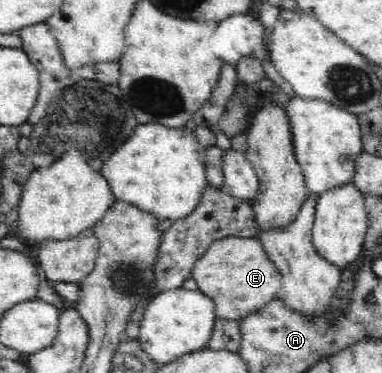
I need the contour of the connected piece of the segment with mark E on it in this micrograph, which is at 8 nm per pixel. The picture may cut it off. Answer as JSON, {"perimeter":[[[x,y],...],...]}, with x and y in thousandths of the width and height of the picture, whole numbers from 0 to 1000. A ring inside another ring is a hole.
{"perimeter":[[[599,635],[558,649],[537,681],[510,700],[503,745],[526,783],[558,802],[565,853],[584,858],[631,861],[649,842],[673,836],[686,820],[694,820],[694,812],[723,799],[723,783],[738,764],[738,735],[715,713],[686,649],[673,635]]]}

